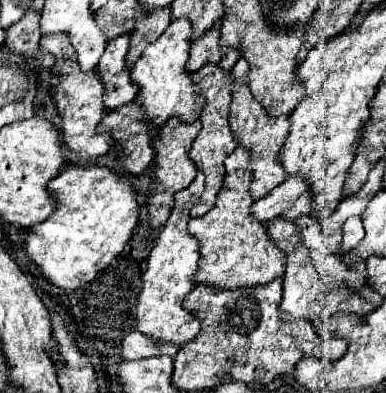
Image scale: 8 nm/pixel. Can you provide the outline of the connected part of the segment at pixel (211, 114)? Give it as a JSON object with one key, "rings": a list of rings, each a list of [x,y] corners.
{"rings":[[[202,67],[202,71],[196,71],[192,75],[194,93],[200,93],[204,97],[204,109],[202,109],[202,115],[200,115],[202,129],[192,143],[188,157],[190,157],[190,161],[194,161],[196,169],[204,173],[204,177],[206,177],[204,185],[206,187],[204,187],[200,201],[194,205],[194,209],[190,209],[190,217],[202,217],[204,213],[208,213],[214,207],[216,193],[220,191],[222,179],[224,179],[224,159],[236,149],[234,139],[230,139],[230,127],[226,123],[228,103],[230,103],[230,75],[228,73],[230,71],[218,71],[218,67]]]}

